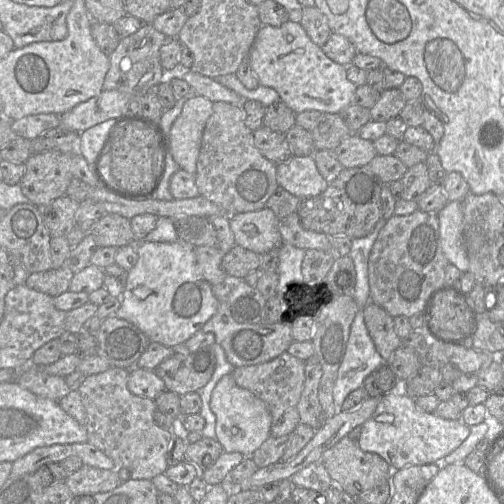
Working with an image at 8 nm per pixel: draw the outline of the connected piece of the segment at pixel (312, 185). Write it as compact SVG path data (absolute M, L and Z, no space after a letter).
M313 156L296 157L276 166L278 186L299 199L315 197L324 192L328 182L319 173Z

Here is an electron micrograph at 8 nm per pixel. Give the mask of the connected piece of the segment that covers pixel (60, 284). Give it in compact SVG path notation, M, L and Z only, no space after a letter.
M60 267L41 272L30 273L25 285L35 291L57 297L69 291L74 273L67 267Z

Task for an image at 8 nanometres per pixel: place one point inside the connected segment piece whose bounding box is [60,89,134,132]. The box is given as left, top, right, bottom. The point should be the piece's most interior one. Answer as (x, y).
(109, 104)

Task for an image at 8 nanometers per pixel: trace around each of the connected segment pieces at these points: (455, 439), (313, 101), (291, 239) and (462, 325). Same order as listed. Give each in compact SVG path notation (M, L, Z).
M401 390L392 391L380 398L380 402L373 415L361 425L361 433L357 443L361 450L382 457L397 471L408 466L425 464L442 464L444 458L458 448L470 434L470 427L459 420L447 420L435 413L424 412L415 404L415 398Z
M288 20L279 27L262 25L249 52L253 74L262 86L273 88L295 114L315 110L340 114L351 105L357 86L346 76L346 67L326 56L300 23Z
M296 213L279 220L279 232L283 244L303 250L332 252L331 238L325 234L303 229Z
M452 291L438 293L428 304L431 328L445 338L460 338L472 328L469 304Z

